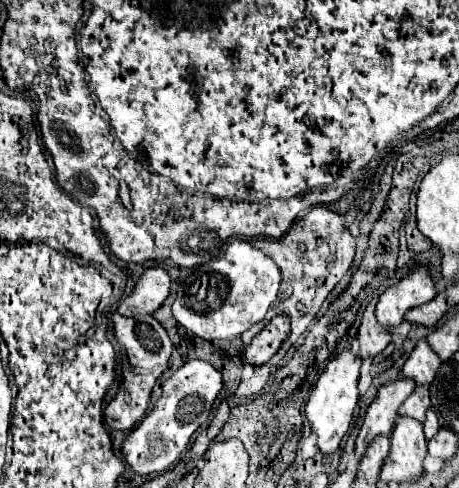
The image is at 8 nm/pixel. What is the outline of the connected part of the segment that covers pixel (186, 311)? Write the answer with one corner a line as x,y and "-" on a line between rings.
233,238
219,258
181,270
171,310
181,326
203,340
237,338
249,326
263,320
265,312
275,302
279,284
281,274
277,264
251,244

